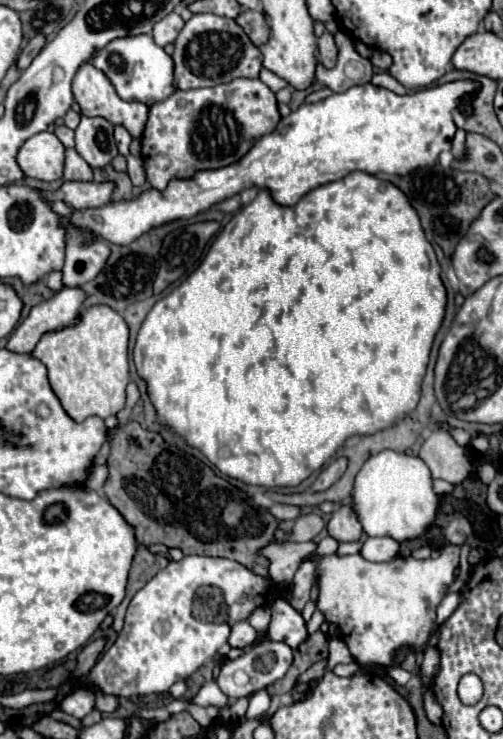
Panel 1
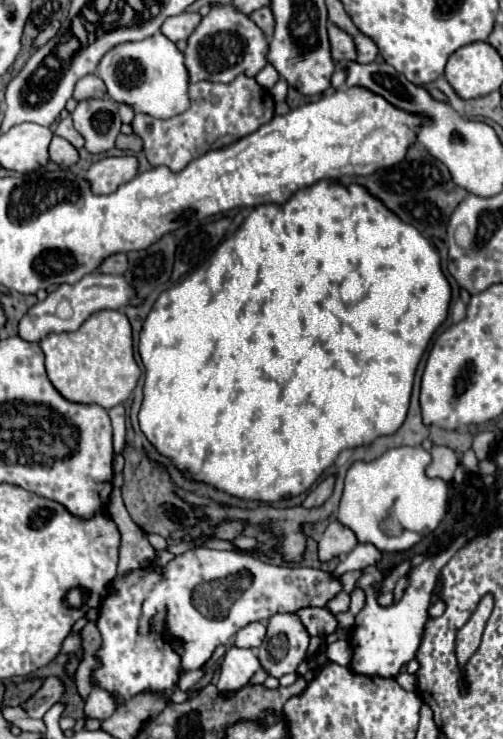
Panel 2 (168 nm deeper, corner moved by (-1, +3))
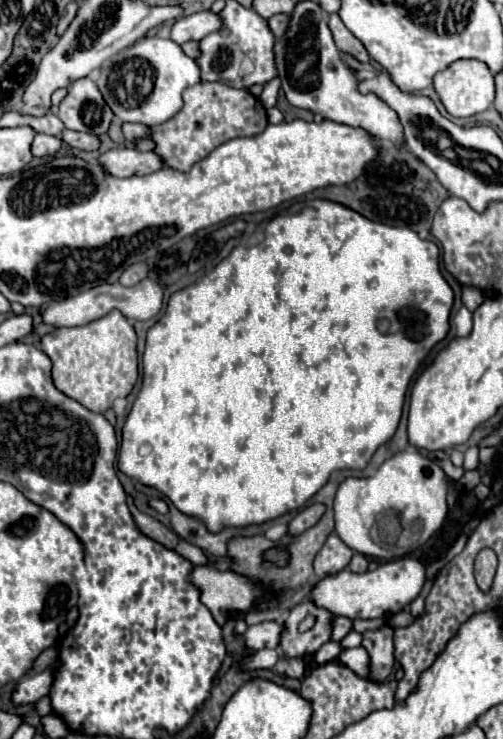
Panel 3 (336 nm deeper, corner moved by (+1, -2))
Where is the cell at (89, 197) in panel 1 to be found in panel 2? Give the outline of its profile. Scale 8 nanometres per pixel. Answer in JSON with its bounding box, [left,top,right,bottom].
[87,155,139,195]

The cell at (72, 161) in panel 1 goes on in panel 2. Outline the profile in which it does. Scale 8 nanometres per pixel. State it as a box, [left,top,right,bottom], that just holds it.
[49,135,79,167]

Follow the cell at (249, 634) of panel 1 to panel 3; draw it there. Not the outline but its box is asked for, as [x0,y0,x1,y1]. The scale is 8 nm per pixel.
[245,622,281,650]

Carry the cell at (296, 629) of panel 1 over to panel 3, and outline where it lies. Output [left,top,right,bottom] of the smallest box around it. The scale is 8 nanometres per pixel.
[333,616,351,642]

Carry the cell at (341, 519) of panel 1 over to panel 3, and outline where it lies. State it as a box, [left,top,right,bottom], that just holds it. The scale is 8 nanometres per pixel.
[315,532,353,578]

